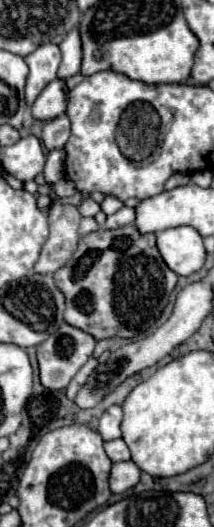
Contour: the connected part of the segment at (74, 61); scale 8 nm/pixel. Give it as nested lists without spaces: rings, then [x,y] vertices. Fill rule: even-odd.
[[[73,29],[71,33],[67,33],[67,37],[63,39],[63,43],[59,45],[61,49],[61,65],[59,65],[59,79],[69,79],[73,75],[79,73],[81,69],[81,41],[79,41],[79,31]]]

